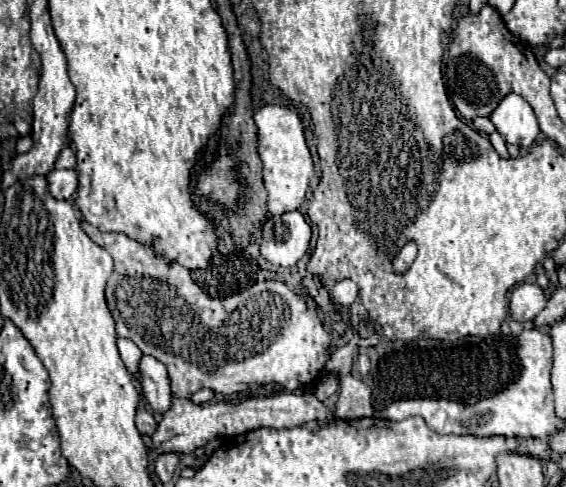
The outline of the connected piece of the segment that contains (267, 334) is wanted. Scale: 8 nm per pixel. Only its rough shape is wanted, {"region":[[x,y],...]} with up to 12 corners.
{"region":[[121,232],[117,334],[175,396],[321,376],[331,338],[285,282],[211,298]]}

